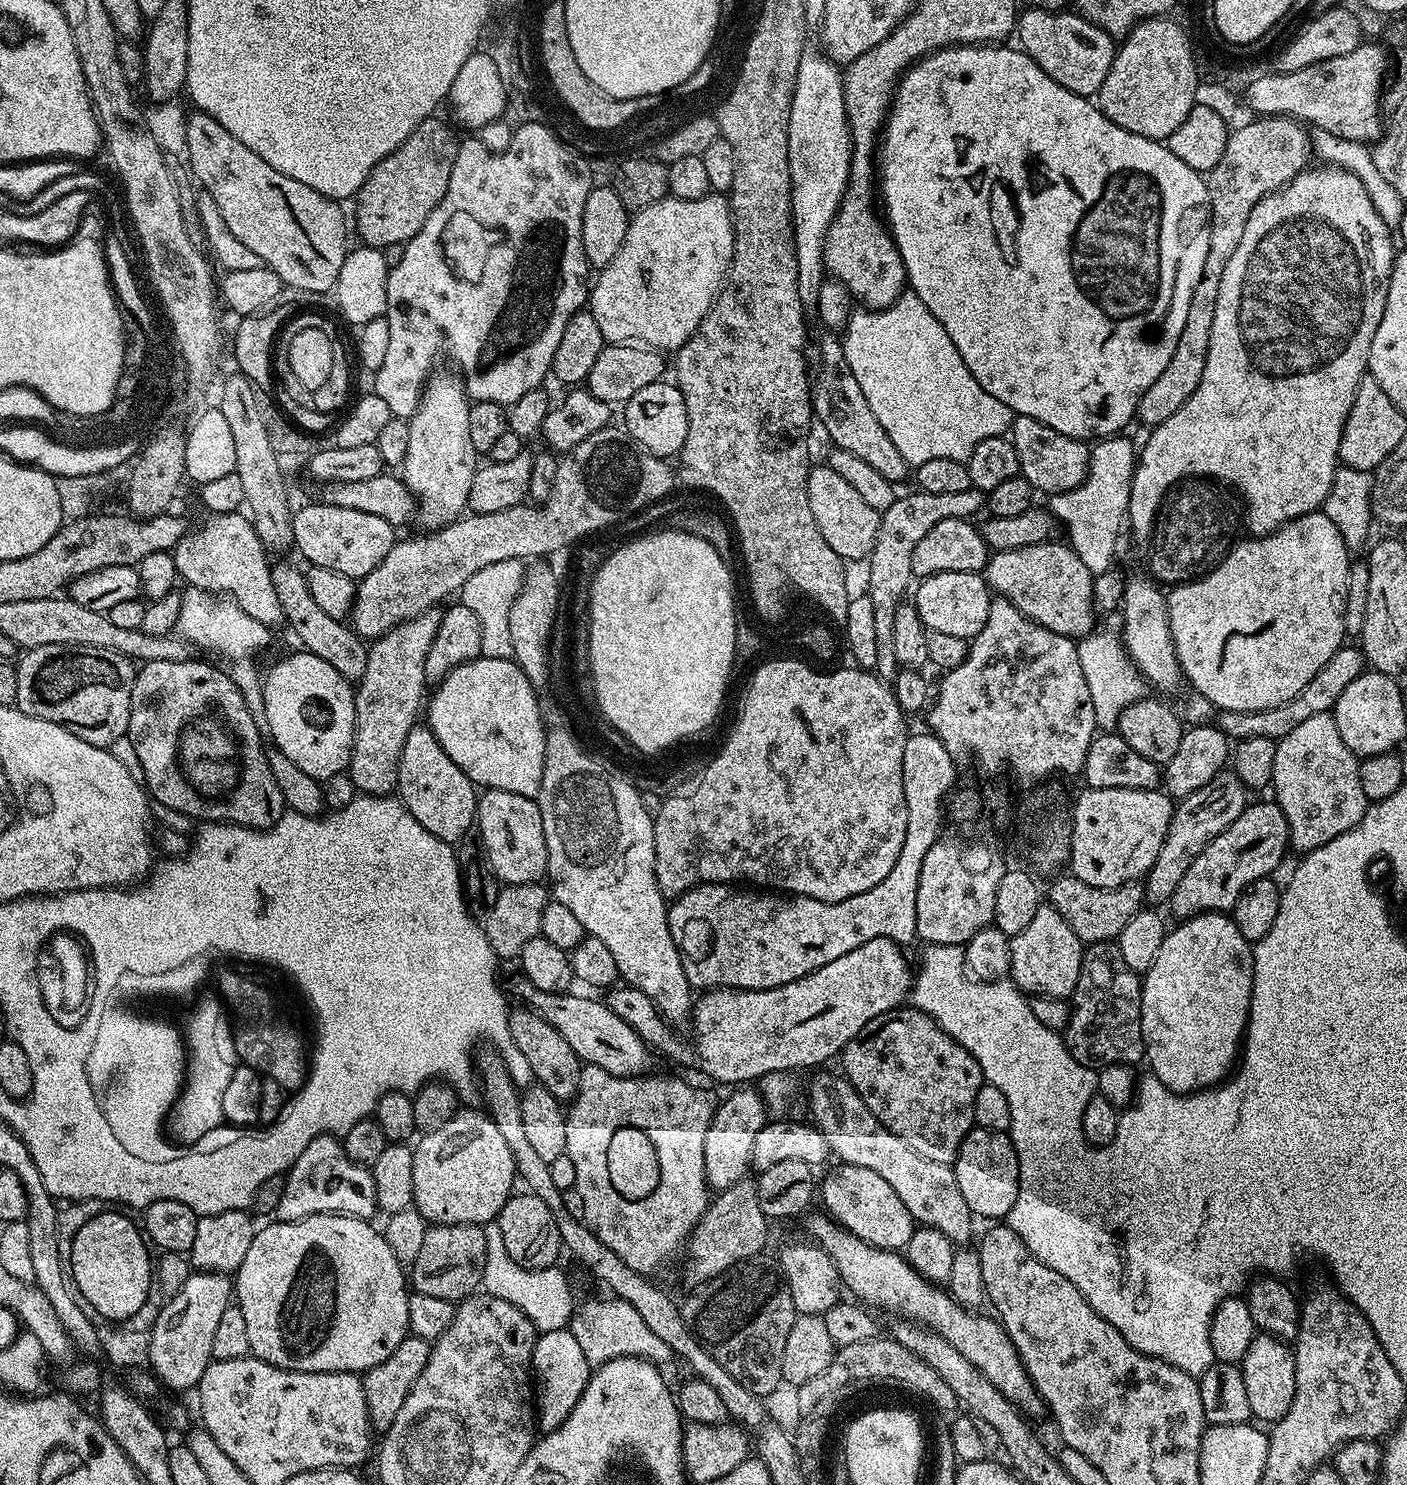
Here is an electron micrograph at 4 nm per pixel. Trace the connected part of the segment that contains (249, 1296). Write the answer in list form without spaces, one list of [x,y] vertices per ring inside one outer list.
[[[311,1216],[305,1220],[294,1222],[268,1222],[263,1229],[257,1231],[250,1242],[250,1250],[246,1250],[246,1258],[242,1258],[242,1266],[234,1273],[234,1300],[246,1318],[246,1335],[250,1337],[251,1355],[267,1364],[279,1368],[288,1368],[291,1372],[354,1372],[363,1374],[369,1368],[378,1366],[398,1350],[398,1346],[409,1335],[408,1331],[408,1297],[410,1284],[406,1279],[405,1269],[394,1258],[394,1250],[386,1242],[383,1231],[366,1220],[353,1216]]]

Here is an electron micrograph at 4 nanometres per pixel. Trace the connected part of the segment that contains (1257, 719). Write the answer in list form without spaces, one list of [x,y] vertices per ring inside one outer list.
[[[1340,647],[1334,654],[1334,658],[1330,658],[1330,662],[1326,662],[1326,666],[1322,666],[1322,670],[1318,670],[1318,674],[1314,674],[1314,678],[1310,678],[1310,682],[1306,682],[1306,686],[1302,686],[1302,690],[1298,690],[1298,694],[1294,694],[1290,702],[1282,702],[1282,706],[1274,706],[1270,710],[1221,711],[1218,726],[1233,741],[1246,738],[1270,738],[1278,741],[1286,734],[1290,734],[1290,730],[1296,729],[1300,723],[1314,718],[1314,714],[1332,712],[1336,707],[1338,697],[1342,695],[1342,690],[1346,690],[1346,686],[1350,686],[1350,682],[1354,682],[1354,678],[1358,678],[1366,668],[1364,654],[1359,647],[1348,647]]]

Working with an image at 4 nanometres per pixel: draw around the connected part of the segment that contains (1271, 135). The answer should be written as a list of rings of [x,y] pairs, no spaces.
[[[1284,115],[1252,119],[1256,120],[1229,135],[1218,166],[1207,173],[1212,214],[1208,222],[1210,250],[1206,250],[1206,266],[1202,266],[1202,278],[1198,278],[1198,286],[1194,286],[1194,298],[1190,298],[1190,311],[1186,314],[1186,326],[1182,330],[1182,338],[1178,338],[1174,358],[1170,358],[1166,370],[1158,374],[1154,386],[1142,394],[1140,405],[1136,408],[1141,424],[1155,426],[1166,422],[1166,418],[1178,414],[1178,410],[1186,406],[1186,398],[1198,390],[1202,370],[1206,370],[1206,354],[1210,350],[1210,326],[1214,326],[1214,306],[1218,306],[1218,285],[1222,283],[1230,254],[1234,254],[1234,250],[1238,250],[1238,242],[1242,242],[1242,230],[1246,230],[1250,212],[1265,194],[1289,184],[1313,159],[1309,133],[1301,123]]]

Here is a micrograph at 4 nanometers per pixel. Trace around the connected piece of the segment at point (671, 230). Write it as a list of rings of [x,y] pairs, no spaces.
[[[709,194],[702,198],[693,200],[679,200],[673,196],[654,202],[646,206],[642,211],[635,213],[628,221],[626,238],[622,242],[622,250],[614,254],[614,258],[609,264],[599,269],[597,278],[590,288],[590,311],[594,322],[598,322],[598,330],[602,330],[605,341],[608,344],[626,344],[635,342],[640,346],[647,346],[653,350],[675,350],[683,346],[688,339],[696,333],[697,326],[702,322],[704,315],[712,309],[712,304],[716,300],[717,294],[724,286],[724,277],[728,275],[728,267],[732,265],[732,255],[736,245],[736,235],[732,225],[732,209],[729,201],[720,194]]]

